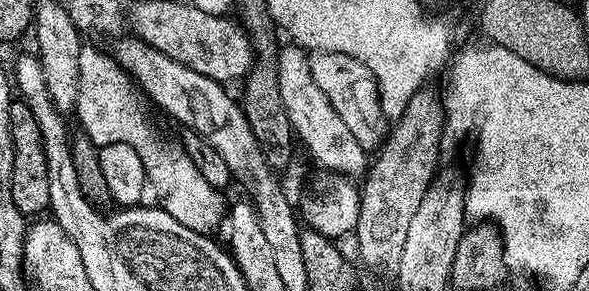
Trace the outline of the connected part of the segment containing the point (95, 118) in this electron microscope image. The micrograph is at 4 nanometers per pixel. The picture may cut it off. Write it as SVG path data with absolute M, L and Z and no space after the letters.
M81 47L78 54L78 98L76 99L76 107L74 116L80 119L83 135L87 136L89 142L102 149L111 144L125 144L134 150L138 150L138 158L142 158L142 166L144 174L149 185L156 187L156 192L160 195L158 200L159 207L170 213L175 220L182 222L182 226L186 226L195 232L211 233L211 228L216 228L225 223L226 220L226 204L224 208L224 195L221 189L210 186L210 182L206 182L206 178L202 178L202 174L198 174L198 168L194 166L194 162L190 162L190 158L179 147L171 148L168 144L163 144L156 137L156 132L152 129L152 124L148 121L148 116L144 113L144 108L140 105L141 97L138 95L137 89L132 86L133 83L126 72L117 64L115 59L112 60L104 52L99 52L96 48Z

